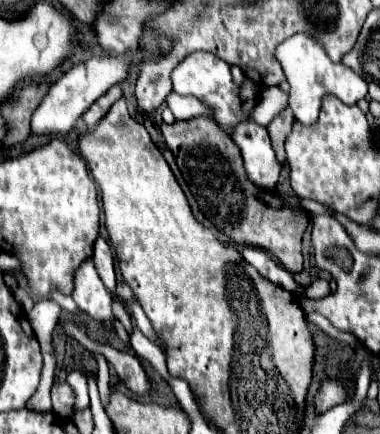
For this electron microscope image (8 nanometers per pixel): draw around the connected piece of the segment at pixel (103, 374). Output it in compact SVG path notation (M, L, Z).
M92 354L92 356L96 359L98 368L98 388L100 397L102 397L102 405L106 405L106 401L109 399L109 367L107 360L100 354Z

